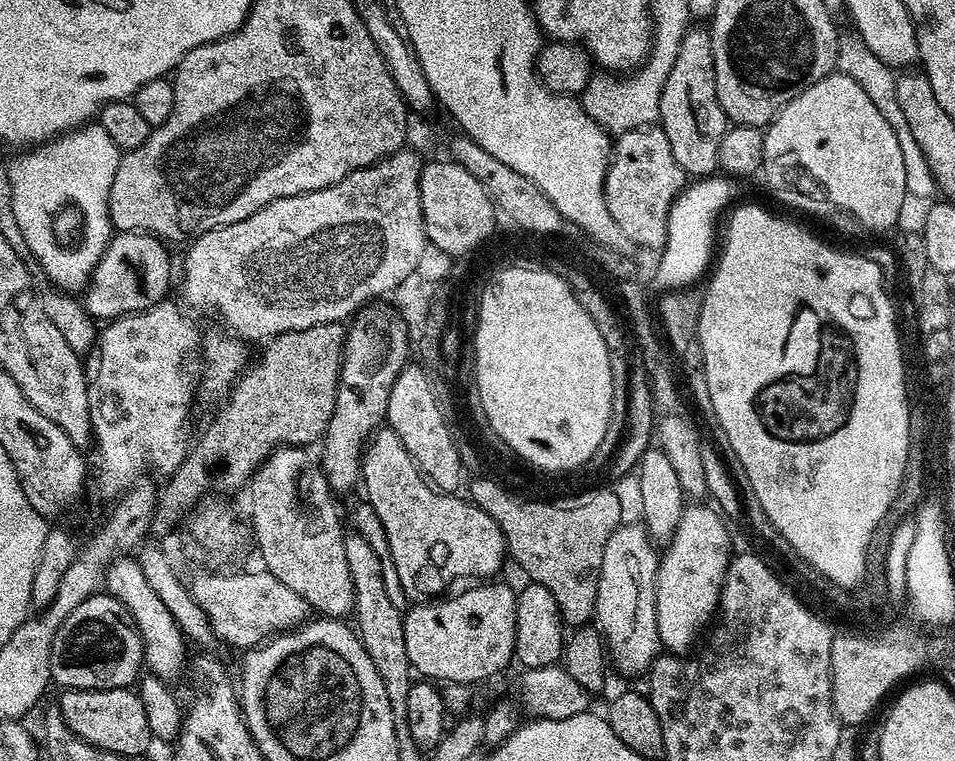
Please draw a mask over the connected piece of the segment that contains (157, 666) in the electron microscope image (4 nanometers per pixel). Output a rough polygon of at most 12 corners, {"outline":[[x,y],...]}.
{"outline":[[124,554],[106,592],[127,606],[147,671],[175,682],[190,660],[184,631]]}

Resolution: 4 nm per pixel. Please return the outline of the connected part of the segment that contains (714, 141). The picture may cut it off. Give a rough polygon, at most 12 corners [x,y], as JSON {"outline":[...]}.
{"outline":[[689,27],[658,124],[689,177],[717,171],[730,121],[712,33]]}

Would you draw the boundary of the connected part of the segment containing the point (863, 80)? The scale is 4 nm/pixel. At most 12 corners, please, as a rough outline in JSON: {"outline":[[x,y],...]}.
{"outline":[[854,34],[841,35],[839,75],[854,78],[898,138],[908,196],[938,189],[898,107],[897,73]]}

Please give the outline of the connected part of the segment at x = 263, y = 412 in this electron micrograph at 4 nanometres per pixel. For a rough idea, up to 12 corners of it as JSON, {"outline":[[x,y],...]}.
{"outline":[[343,323],[283,332],[236,377],[151,535],[245,487],[277,448],[321,439]]}

